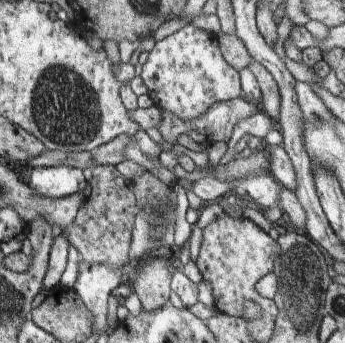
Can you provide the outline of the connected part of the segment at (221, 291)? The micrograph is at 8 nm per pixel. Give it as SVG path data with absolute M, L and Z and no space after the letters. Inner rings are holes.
M245 217L215 219L202 229L202 234L196 265L202 279L213 287L215 307L228 316L243 317L244 302L255 300L252 297L258 281L278 269L279 243Z

